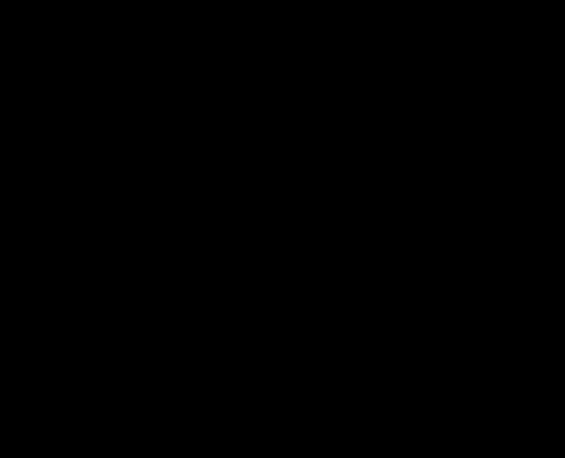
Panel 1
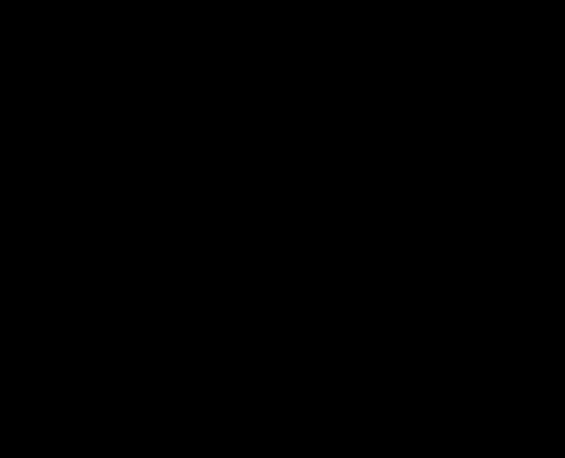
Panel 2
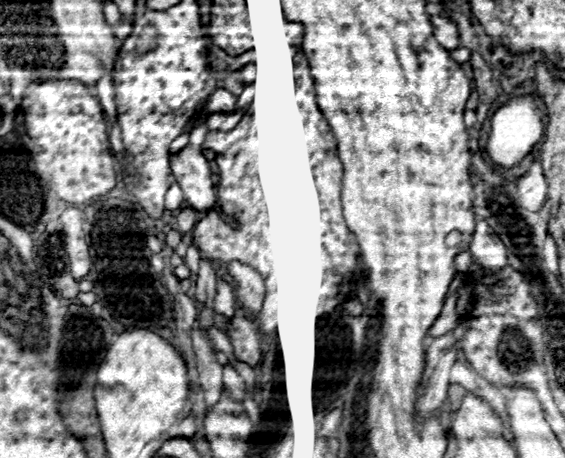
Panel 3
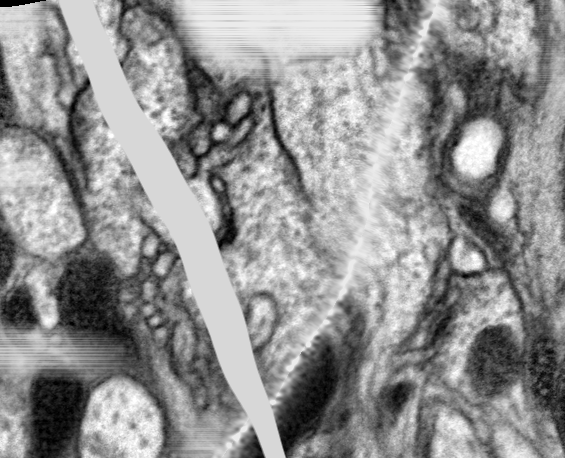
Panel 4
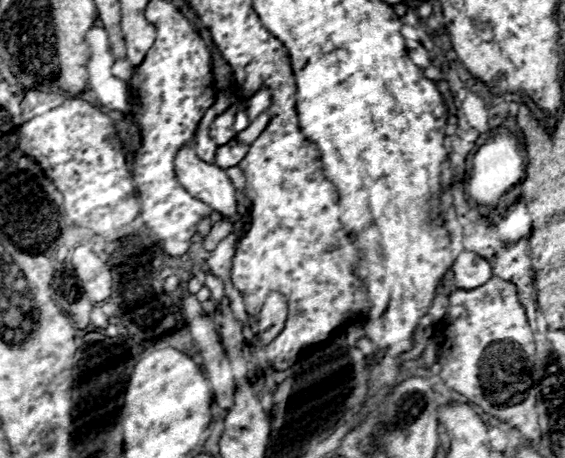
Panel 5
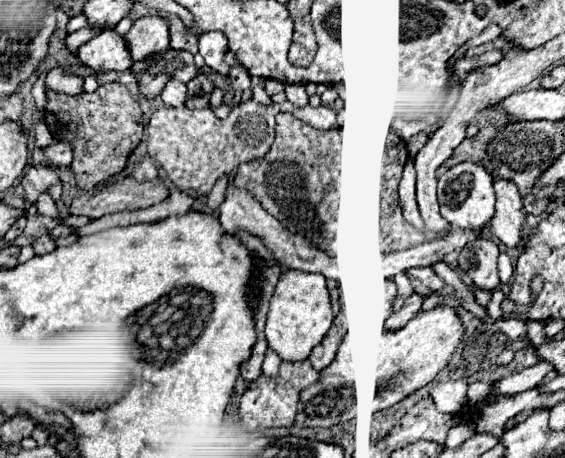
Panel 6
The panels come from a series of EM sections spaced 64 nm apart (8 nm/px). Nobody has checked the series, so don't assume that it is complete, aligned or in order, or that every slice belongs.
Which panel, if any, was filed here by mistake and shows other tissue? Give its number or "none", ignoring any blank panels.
6

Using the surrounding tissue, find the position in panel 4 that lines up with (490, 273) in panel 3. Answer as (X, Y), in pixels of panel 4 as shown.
(473, 280)

